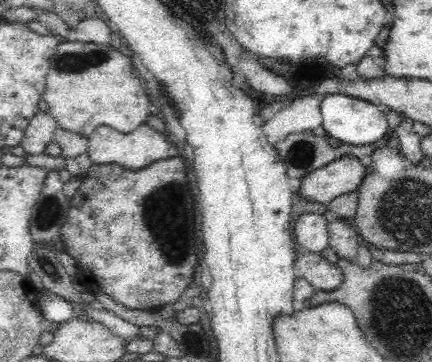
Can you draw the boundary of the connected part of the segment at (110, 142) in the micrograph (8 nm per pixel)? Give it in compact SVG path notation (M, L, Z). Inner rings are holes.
M145 122L133 132L127 134L117 132L117 130L107 125L98 126L88 136L86 154L93 164L115 164L131 171L137 171L150 166L151 163L179 157L179 148L173 141L168 139L165 133L154 129Z

